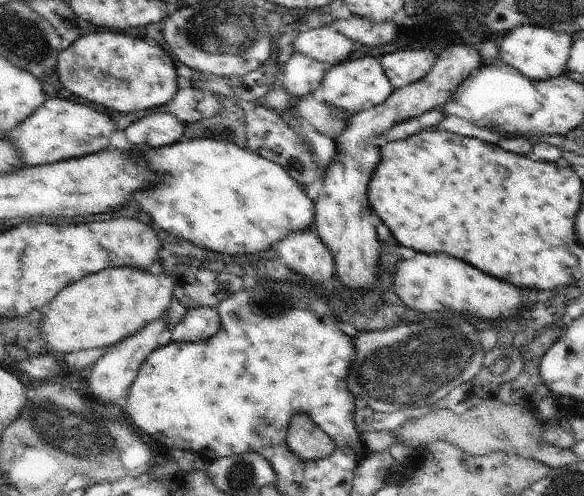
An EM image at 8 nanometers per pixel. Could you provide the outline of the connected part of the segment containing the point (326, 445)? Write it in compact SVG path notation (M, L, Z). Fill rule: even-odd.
M295 414L287 430L287 444L299 457L306 461L330 457L336 449L334 442L307 414Z

